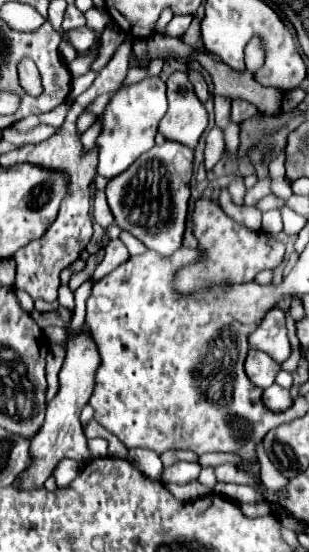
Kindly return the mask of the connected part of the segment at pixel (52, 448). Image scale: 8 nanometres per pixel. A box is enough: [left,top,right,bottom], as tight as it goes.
[17,323,99,489]

